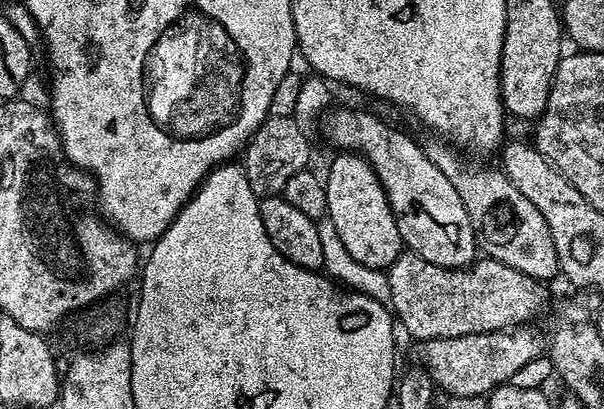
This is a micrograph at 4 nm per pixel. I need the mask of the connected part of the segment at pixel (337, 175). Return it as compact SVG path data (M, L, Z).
M348 151L336 155L338 157L329 165L329 174L323 177L327 191L327 219L335 223L335 231L339 231L343 247L347 247L355 263L363 263L363 267L372 269L388 270L389 265L395 263L395 259L403 252L403 246L395 215L387 203L387 195L364 157Z

